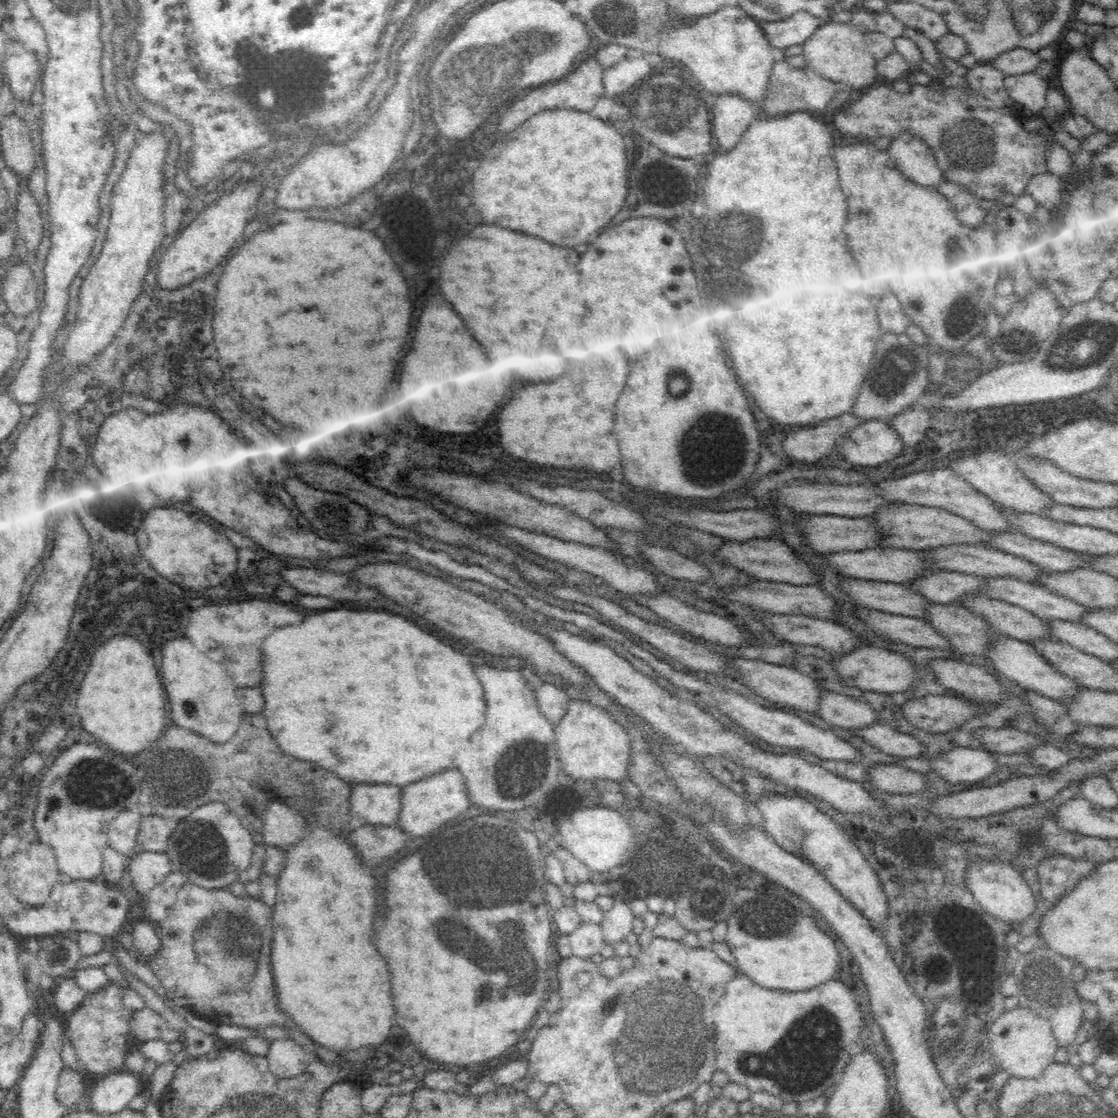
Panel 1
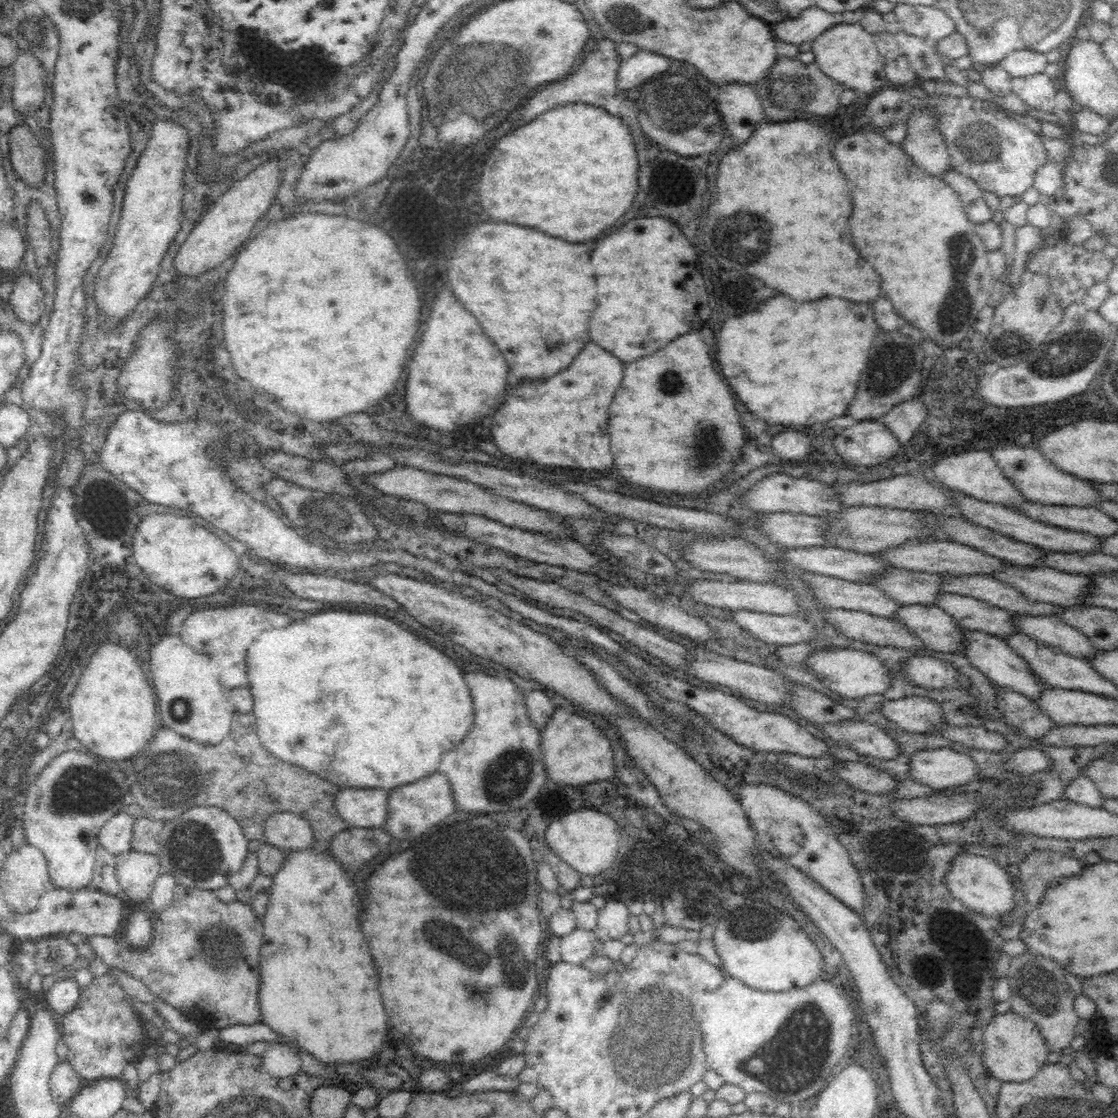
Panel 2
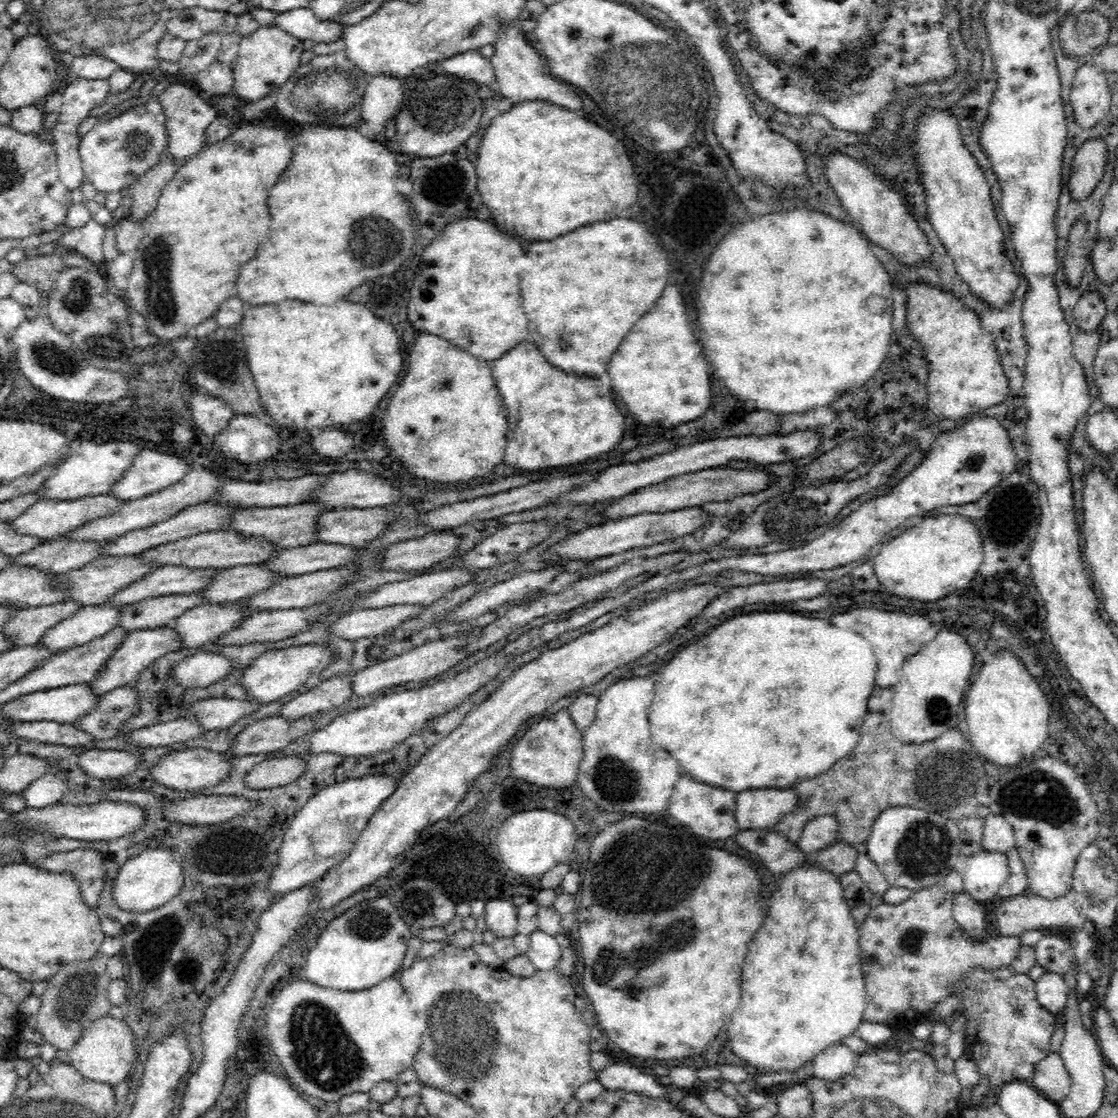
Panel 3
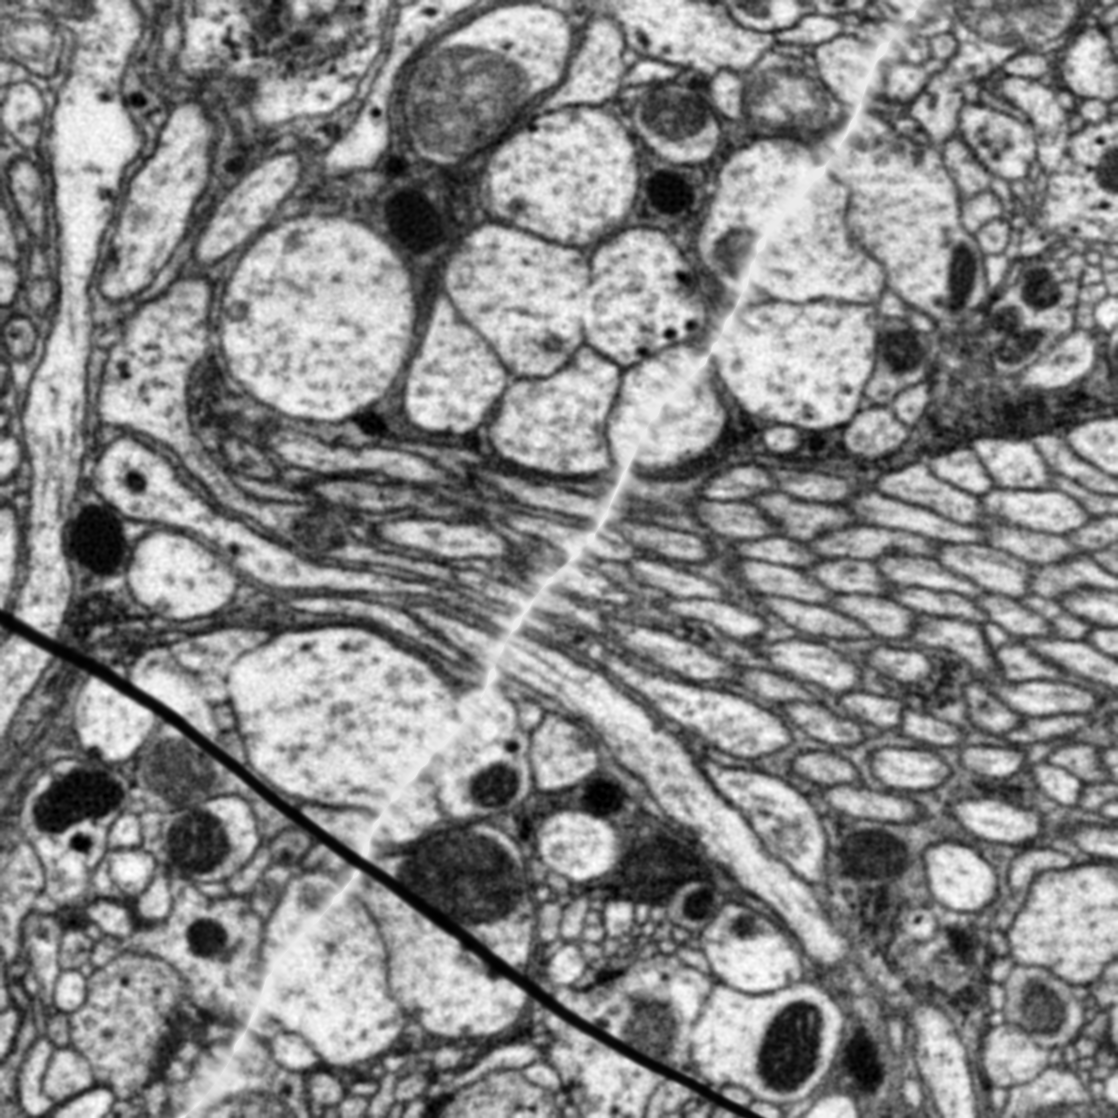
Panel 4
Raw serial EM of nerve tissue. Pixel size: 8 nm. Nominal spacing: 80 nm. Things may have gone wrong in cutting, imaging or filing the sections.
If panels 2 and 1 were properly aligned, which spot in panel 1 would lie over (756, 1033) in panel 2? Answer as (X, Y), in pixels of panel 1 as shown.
(764, 1031)

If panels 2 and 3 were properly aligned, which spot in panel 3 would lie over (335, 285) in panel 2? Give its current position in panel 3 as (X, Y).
(782, 285)

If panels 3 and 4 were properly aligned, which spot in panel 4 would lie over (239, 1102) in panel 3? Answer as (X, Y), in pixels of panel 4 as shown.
(874, 1107)

